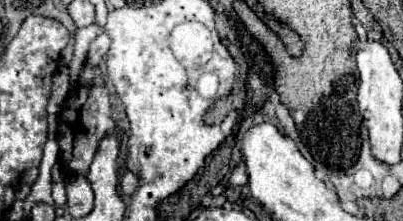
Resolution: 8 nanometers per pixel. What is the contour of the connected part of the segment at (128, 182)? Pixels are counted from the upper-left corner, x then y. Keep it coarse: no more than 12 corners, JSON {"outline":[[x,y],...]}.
{"outline":[[127,171],[121,179],[123,195],[133,195],[137,187],[135,173]]}

